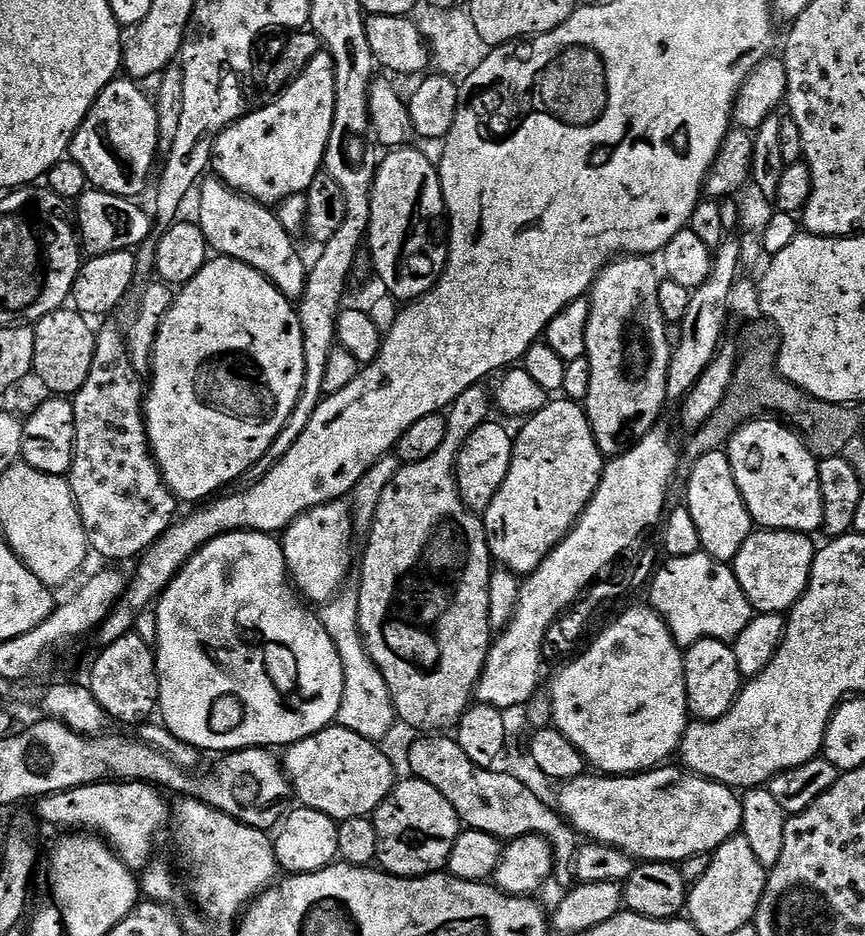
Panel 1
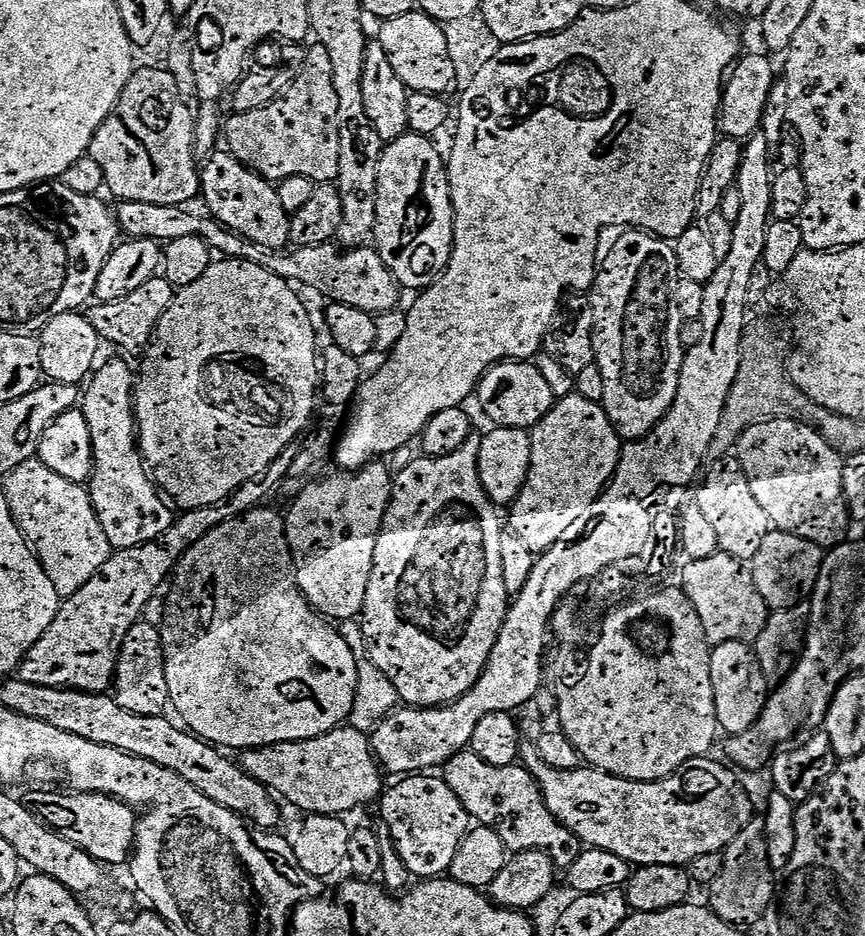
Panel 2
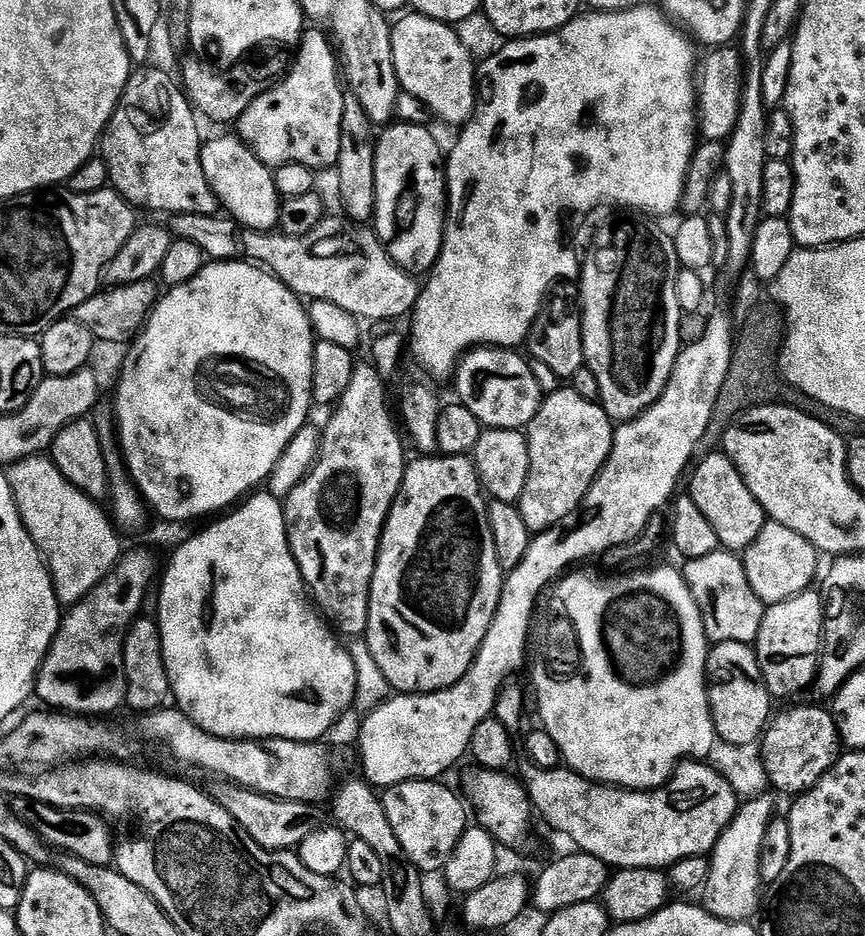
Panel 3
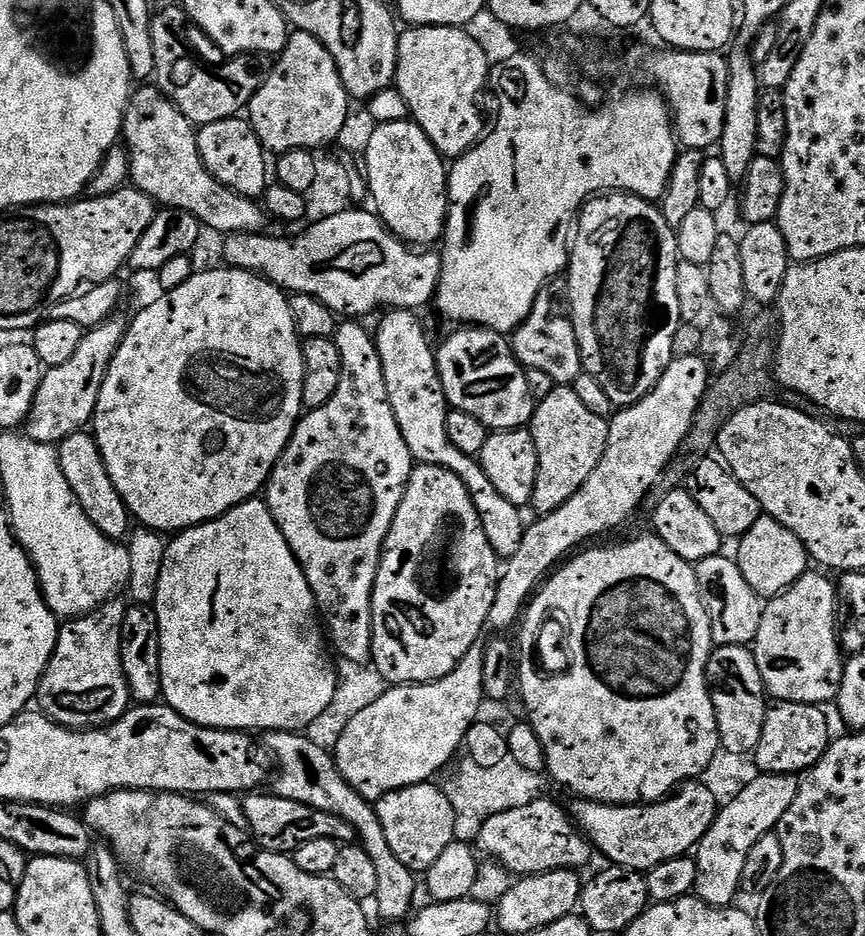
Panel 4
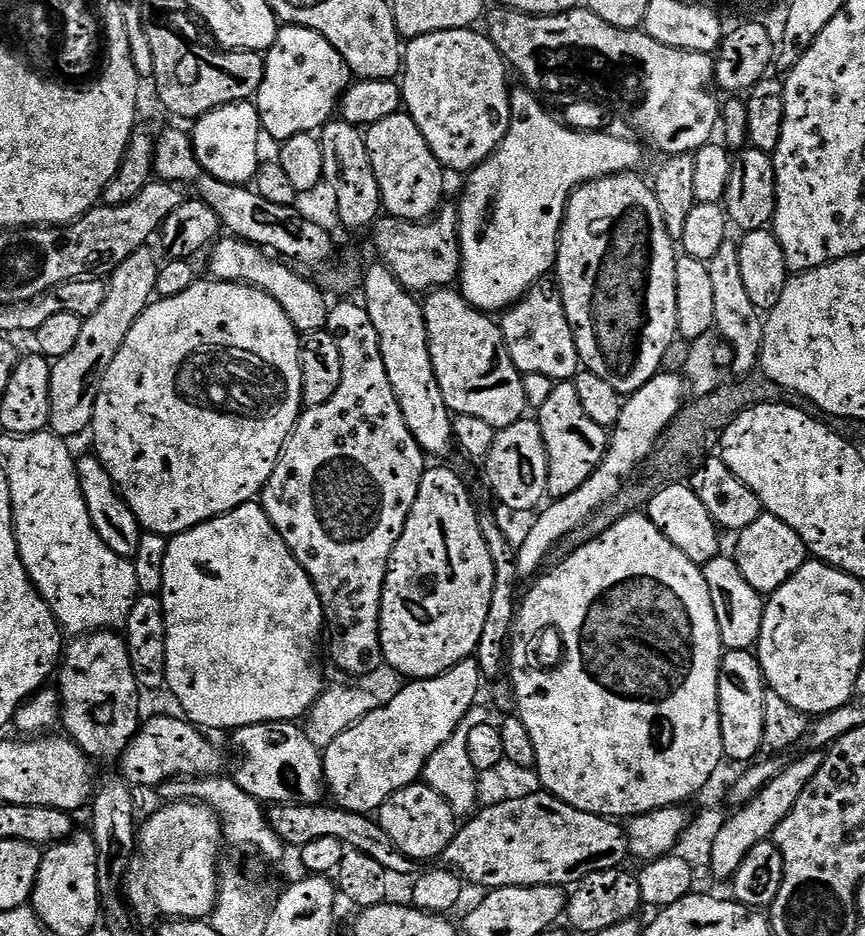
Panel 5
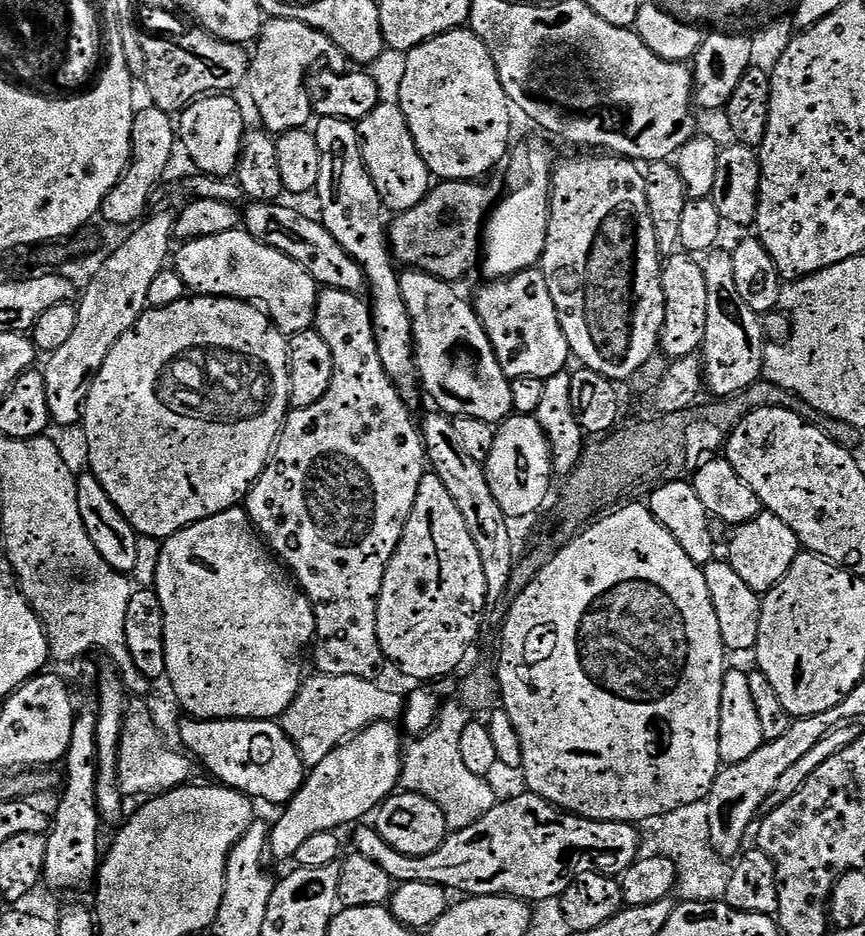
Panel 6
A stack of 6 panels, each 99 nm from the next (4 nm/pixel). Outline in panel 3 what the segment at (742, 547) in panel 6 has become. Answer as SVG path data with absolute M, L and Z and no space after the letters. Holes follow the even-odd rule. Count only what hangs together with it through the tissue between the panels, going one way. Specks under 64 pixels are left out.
M765 523L752 545L744 549L742 559L746 578L754 594L758 594L758 598L764 601L765 605L777 604L813 587L812 579L816 576L818 559L815 546L806 538L802 538L802 534L794 534L794 530L781 524Z

